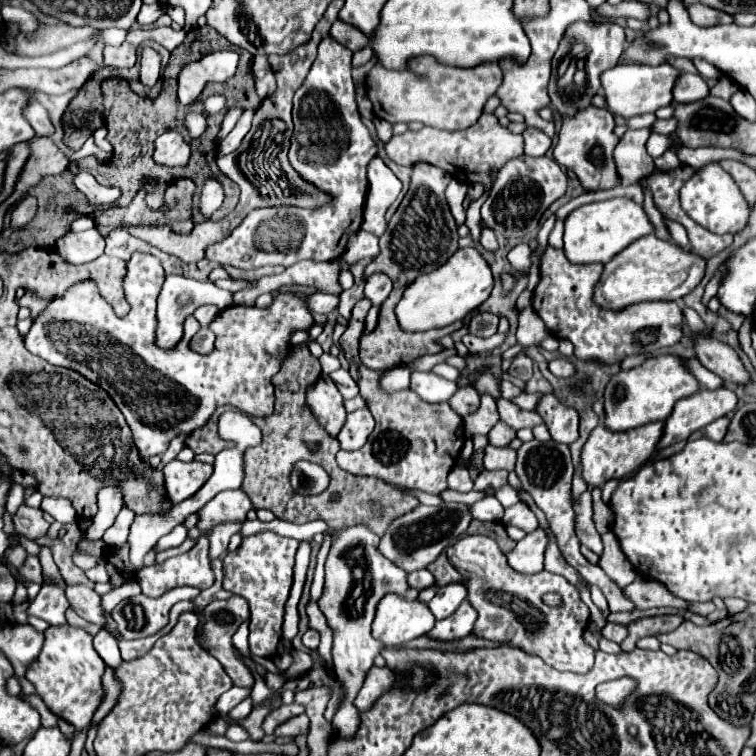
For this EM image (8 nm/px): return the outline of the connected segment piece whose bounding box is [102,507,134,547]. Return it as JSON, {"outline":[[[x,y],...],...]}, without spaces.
{"outline":[[[122,509],[114,521],[114,525],[106,529],[104,533],[104,541],[109,546],[121,547],[128,539],[130,525],[134,521],[134,513],[130,513],[130,509]]]}

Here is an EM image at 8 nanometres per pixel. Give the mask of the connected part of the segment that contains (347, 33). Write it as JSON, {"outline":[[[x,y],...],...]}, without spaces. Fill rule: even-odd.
{"outline":[[[340,19],[332,25],[330,35],[320,41],[318,57],[294,95],[294,135],[288,161],[302,179],[310,181],[314,187],[322,187],[332,201],[312,211],[298,207],[254,209],[224,241],[206,249],[210,261],[238,269],[258,269],[264,265],[290,267],[302,259],[336,261],[346,251],[348,237],[360,229],[368,189],[366,167],[376,157],[378,147],[358,113],[350,51],[360,51],[370,39],[358,27]]]}

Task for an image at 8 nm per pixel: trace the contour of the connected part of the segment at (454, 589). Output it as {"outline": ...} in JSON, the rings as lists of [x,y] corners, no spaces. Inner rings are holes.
{"outline":[[[450,583],[446,587],[440,587],[436,597],[428,605],[436,619],[446,619],[458,609],[458,605],[464,599],[466,599],[466,589],[460,583]]]}

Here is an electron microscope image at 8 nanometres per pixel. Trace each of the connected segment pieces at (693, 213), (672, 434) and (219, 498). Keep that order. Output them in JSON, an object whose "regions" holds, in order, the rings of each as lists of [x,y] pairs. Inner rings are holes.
{"regions":[[[[718,161],[706,163],[694,171],[694,175],[682,185],[680,189],[680,203],[682,209],[704,229],[724,235],[724,233],[738,233],[748,225],[750,209],[748,201],[744,199],[742,191],[734,183],[734,179],[718,165]]],[[[720,387],[716,391],[700,389],[698,393],[684,397],[676,403],[672,415],[666,419],[664,435],[658,443],[658,449],[674,445],[678,441],[686,441],[694,431],[734,411],[736,403],[736,393],[726,387]]],[[[222,491],[210,503],[206,503],[198,513],[200,529],[210,529],[216,523],[226,521],[246,521],[246,513],[254,509],[250,497],[244,491]]]]}

